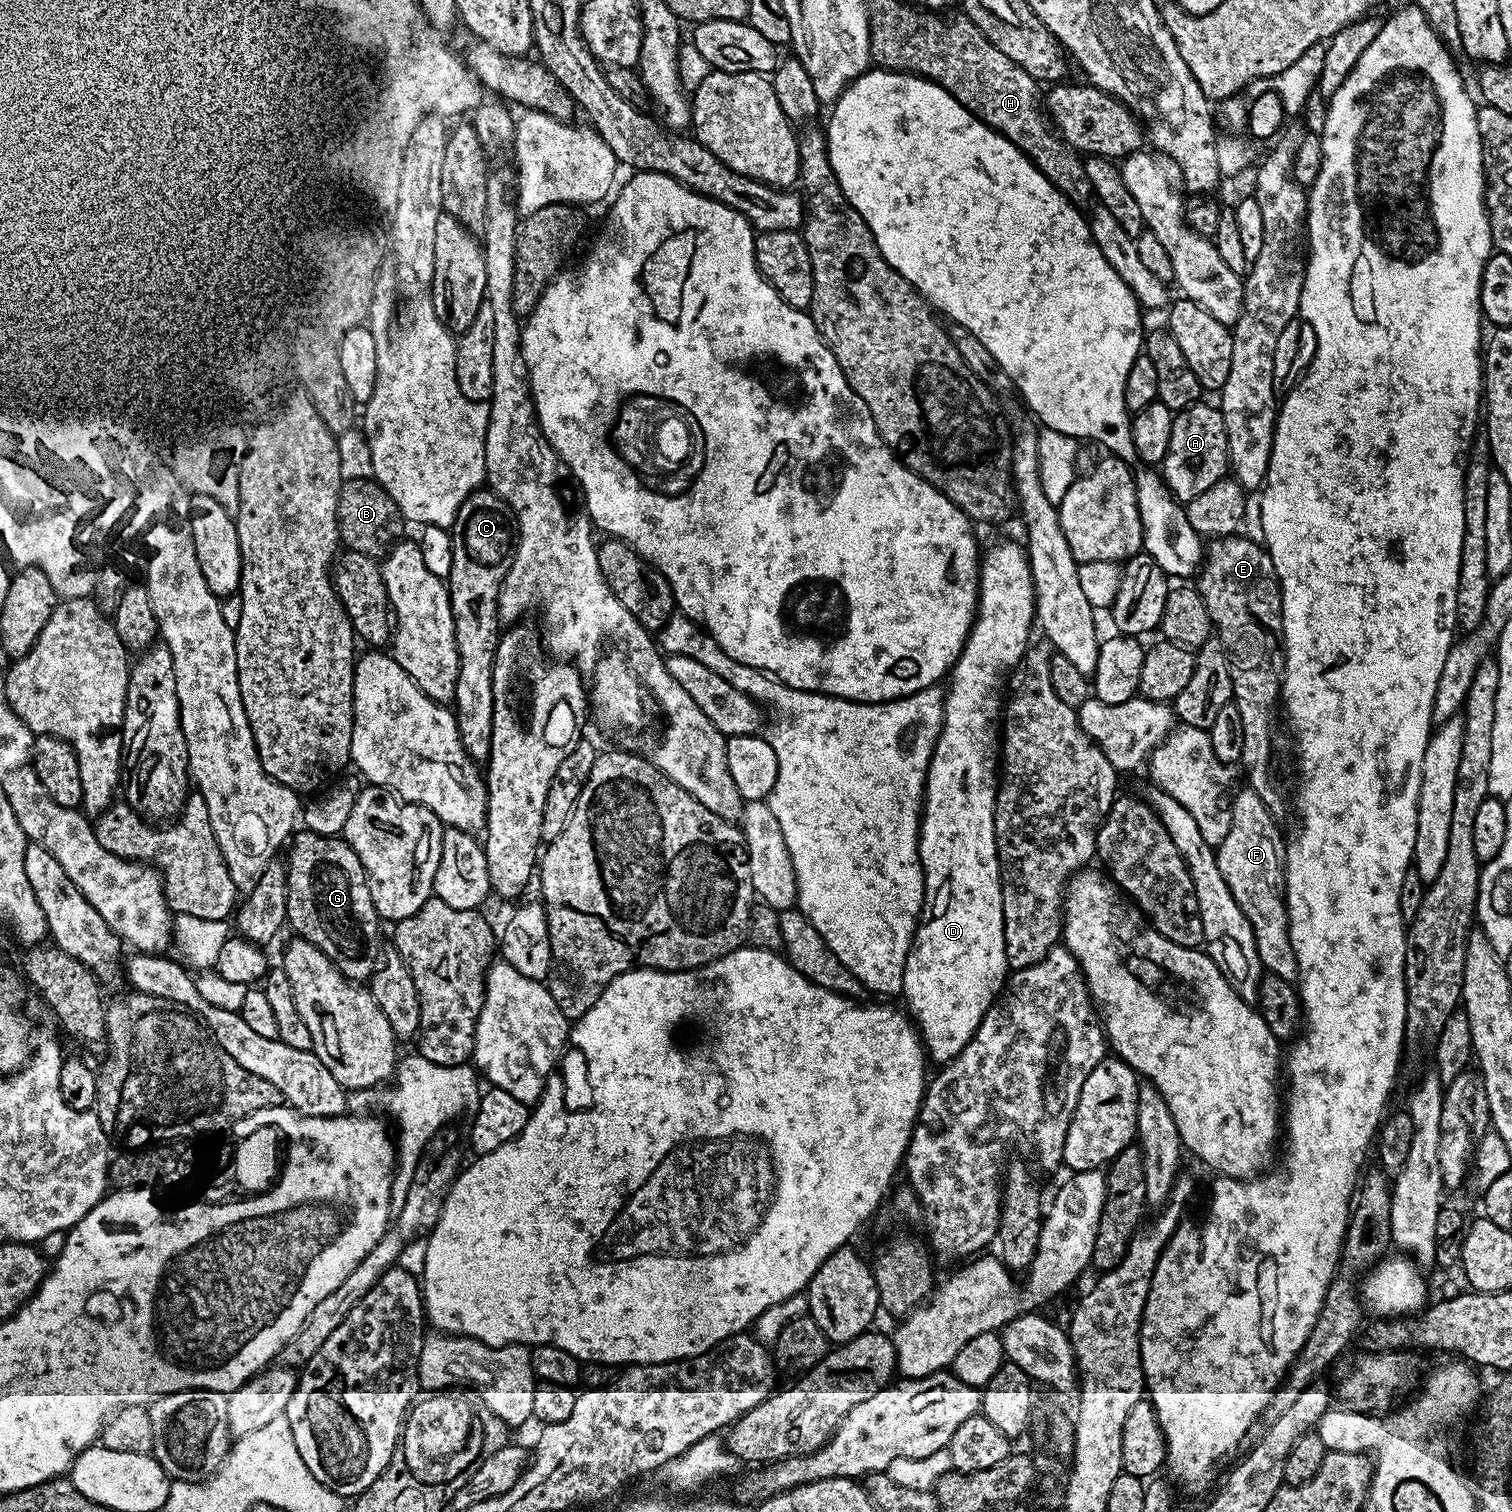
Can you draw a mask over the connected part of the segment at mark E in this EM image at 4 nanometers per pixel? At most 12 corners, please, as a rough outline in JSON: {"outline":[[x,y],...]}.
{"outline":[[1244,534],[1207,545],[1198,591],[1242,714],[1247,787],[1274,814],[1280,580]]}

